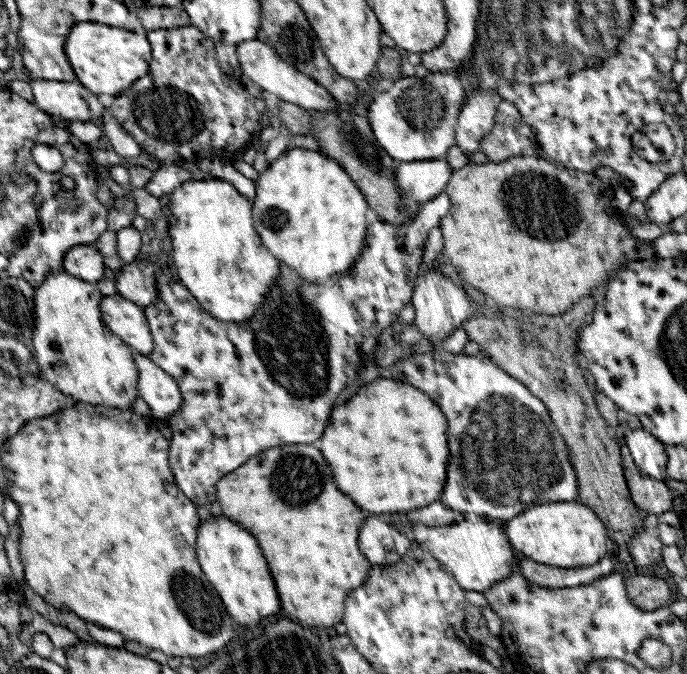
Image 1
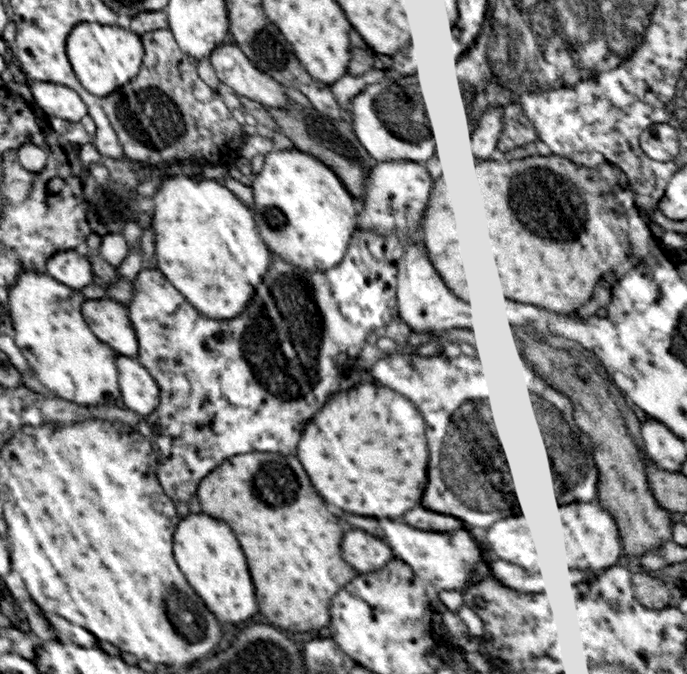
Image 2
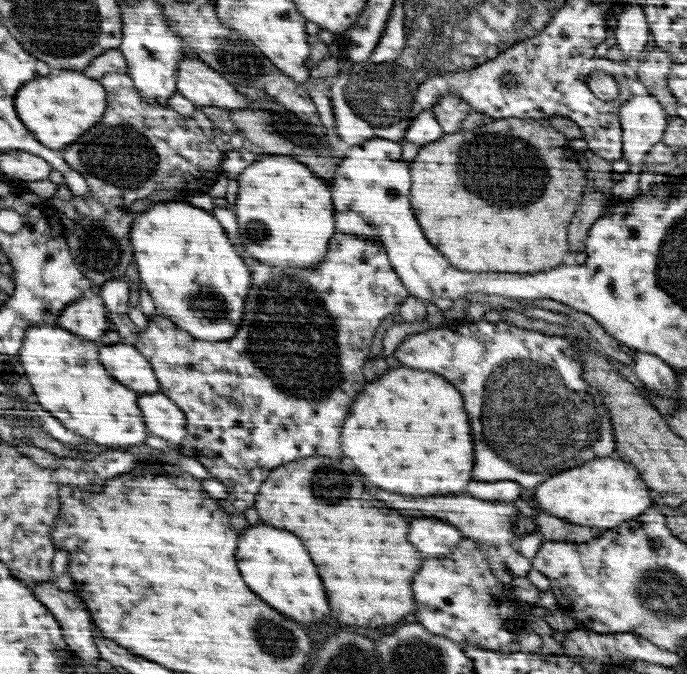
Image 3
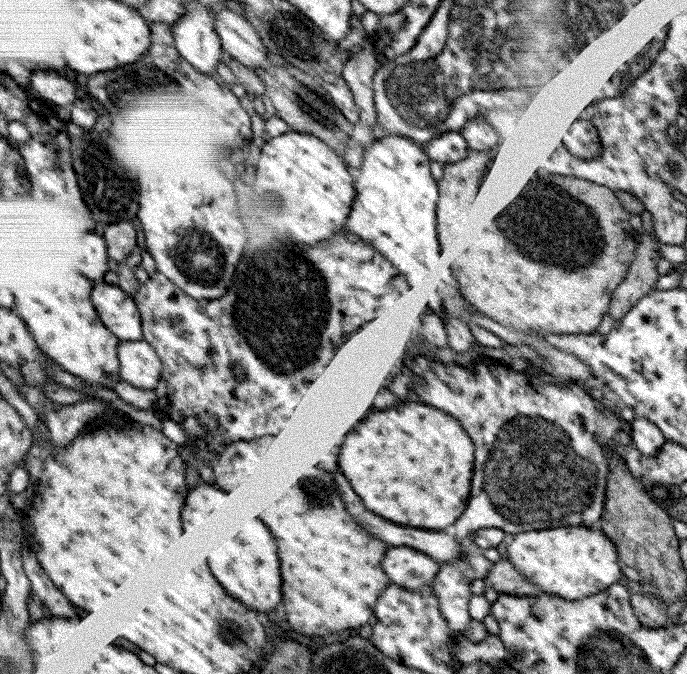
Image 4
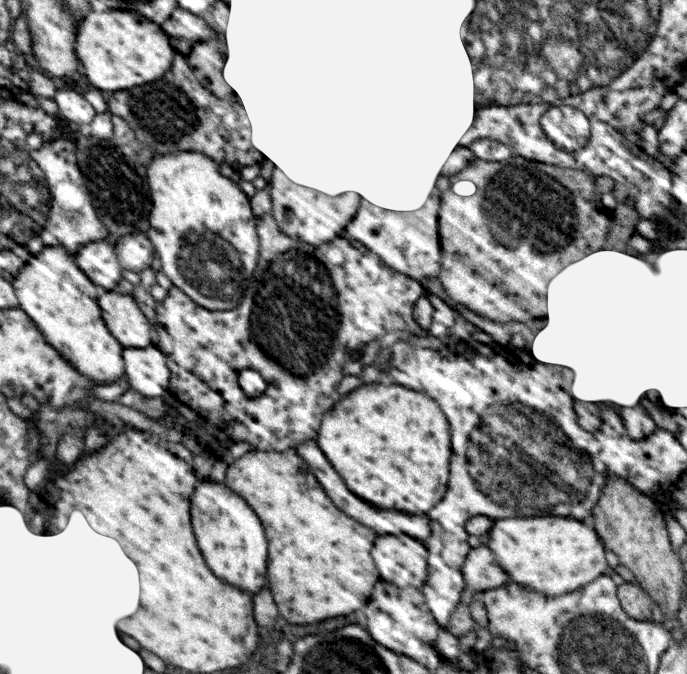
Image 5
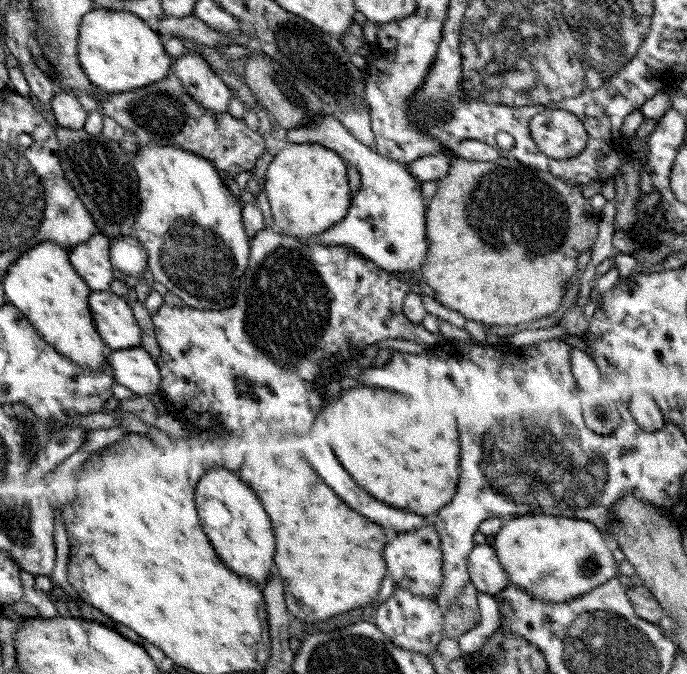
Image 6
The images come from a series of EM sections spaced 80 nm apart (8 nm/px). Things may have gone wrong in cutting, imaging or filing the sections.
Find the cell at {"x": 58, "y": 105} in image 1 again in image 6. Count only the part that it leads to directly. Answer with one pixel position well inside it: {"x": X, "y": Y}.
{"x": 69, "y": 113}

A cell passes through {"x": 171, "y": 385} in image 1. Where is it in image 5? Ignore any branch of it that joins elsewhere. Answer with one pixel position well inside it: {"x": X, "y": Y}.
{"x": 145, "y": 370}

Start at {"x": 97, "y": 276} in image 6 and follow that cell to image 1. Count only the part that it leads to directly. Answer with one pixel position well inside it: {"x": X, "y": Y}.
{"x": 84, "y": 262}

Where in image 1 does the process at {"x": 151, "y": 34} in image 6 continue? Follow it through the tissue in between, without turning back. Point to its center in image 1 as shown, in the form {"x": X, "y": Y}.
{"x": 108, "y": 60}

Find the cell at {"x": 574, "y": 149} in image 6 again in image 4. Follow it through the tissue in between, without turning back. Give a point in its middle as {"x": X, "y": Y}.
{"x": 582, "y": 139}

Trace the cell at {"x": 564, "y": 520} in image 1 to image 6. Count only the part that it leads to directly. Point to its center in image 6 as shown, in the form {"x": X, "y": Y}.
{"x": 555, "y": 559}

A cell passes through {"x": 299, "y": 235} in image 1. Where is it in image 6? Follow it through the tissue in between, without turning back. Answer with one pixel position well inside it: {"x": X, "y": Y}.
{"x": 307, "y": 189}

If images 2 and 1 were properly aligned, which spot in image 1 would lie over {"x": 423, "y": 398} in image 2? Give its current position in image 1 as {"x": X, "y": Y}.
{"x": 442, "y": 394}

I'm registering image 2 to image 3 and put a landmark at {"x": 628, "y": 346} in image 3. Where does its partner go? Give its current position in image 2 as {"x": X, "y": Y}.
{"x": 637, "y": 402}

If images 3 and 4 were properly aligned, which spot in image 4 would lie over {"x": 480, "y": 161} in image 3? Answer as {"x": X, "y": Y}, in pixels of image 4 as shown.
{"x": 528, "y": 207}

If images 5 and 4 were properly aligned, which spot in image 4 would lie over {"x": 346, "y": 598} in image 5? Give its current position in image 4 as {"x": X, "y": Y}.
{"x": 357, "y": 608}

